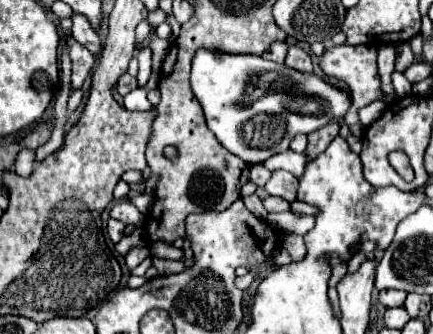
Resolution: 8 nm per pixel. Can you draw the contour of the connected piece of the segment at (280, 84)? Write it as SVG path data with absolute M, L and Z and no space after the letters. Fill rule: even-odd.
M199 48L193 56L191 88L193 96L197 96L197 102L203 108L209 130L229 152L245 160L245 164L249 166L261 164L269 156L285 152L295 134L309 134L325 126L329 120L343 118L351 106L351 98L343 90L333 88L315 74L303 74L293 68L287 68L285 64L269 62L261 56L227 54L209 48Z

